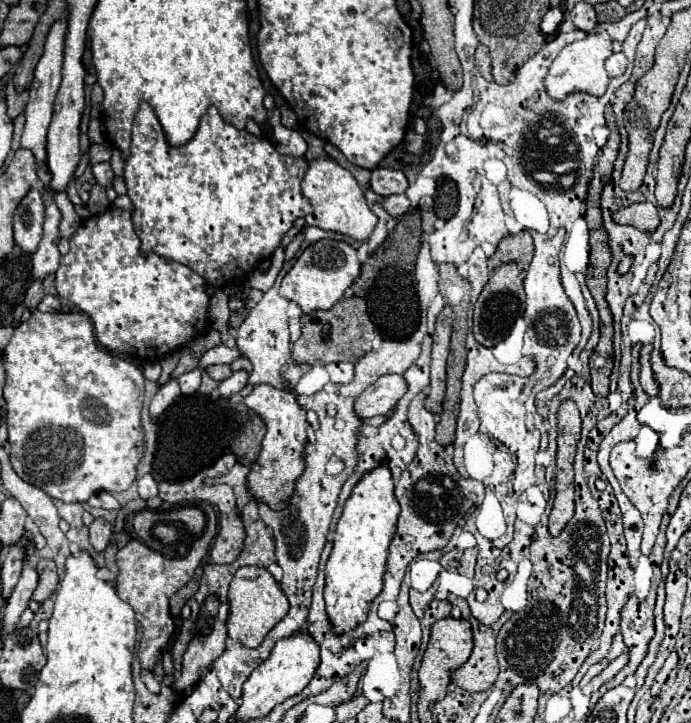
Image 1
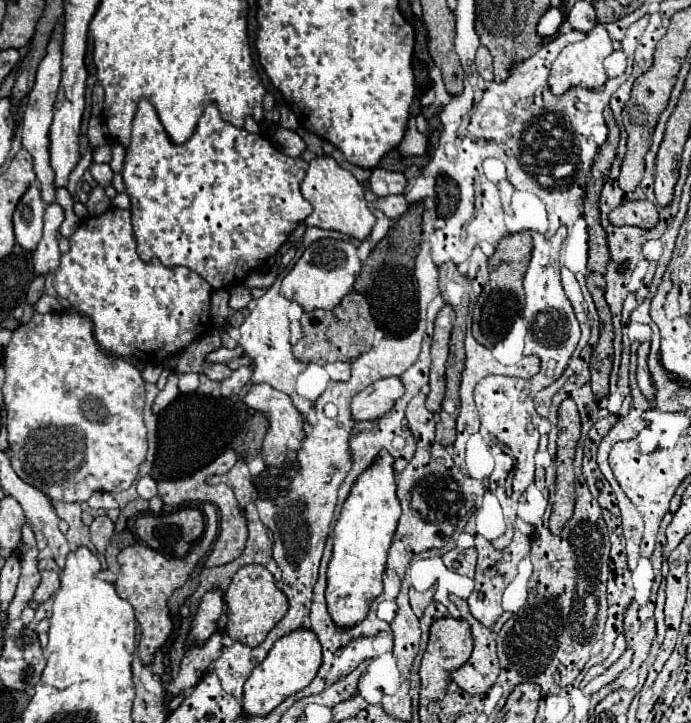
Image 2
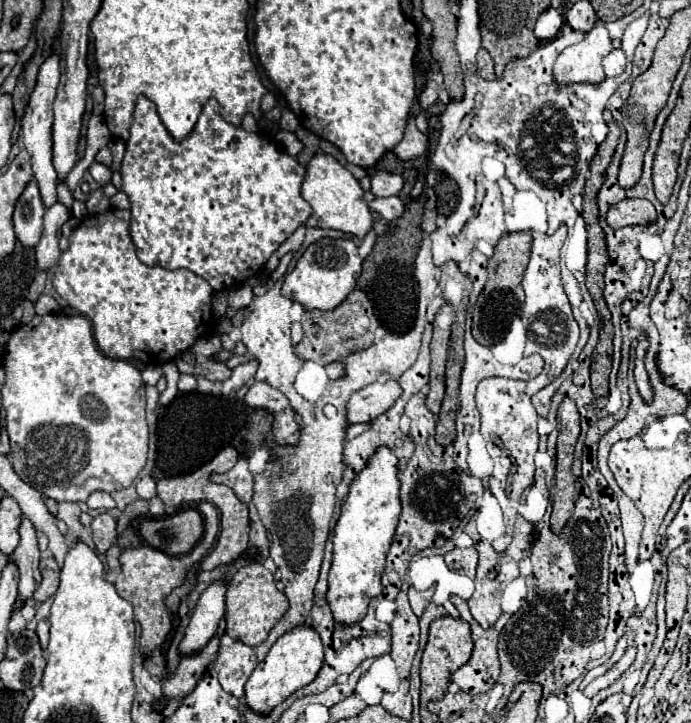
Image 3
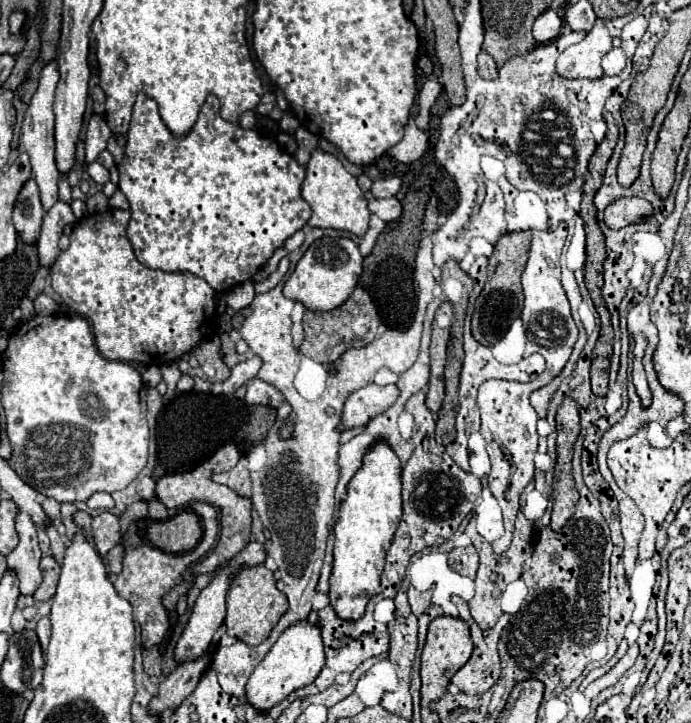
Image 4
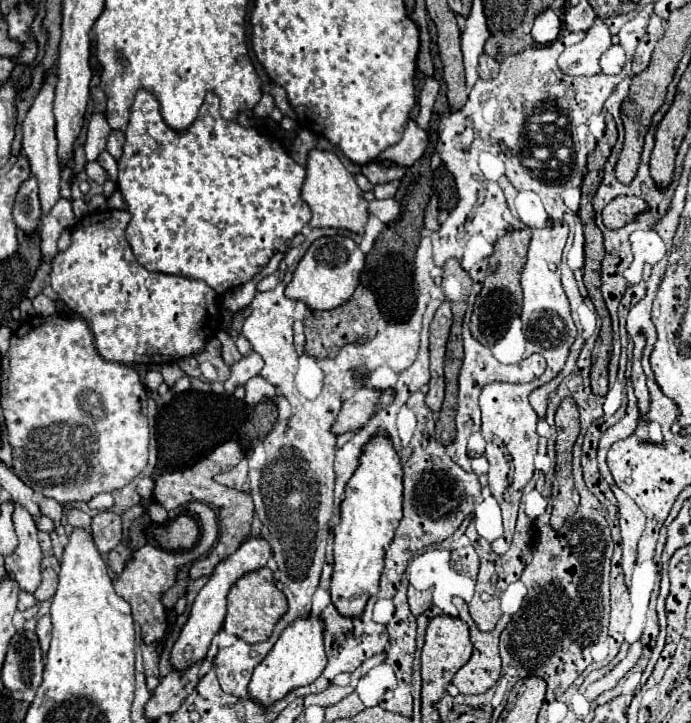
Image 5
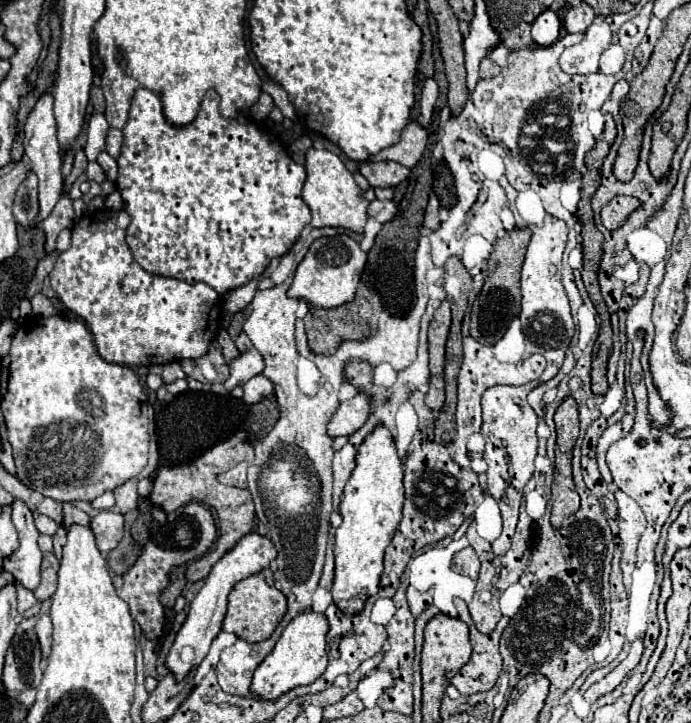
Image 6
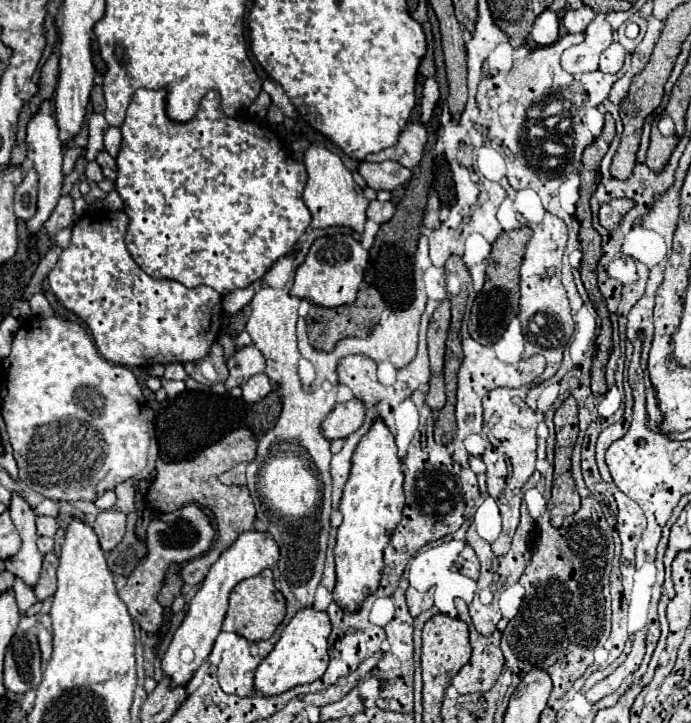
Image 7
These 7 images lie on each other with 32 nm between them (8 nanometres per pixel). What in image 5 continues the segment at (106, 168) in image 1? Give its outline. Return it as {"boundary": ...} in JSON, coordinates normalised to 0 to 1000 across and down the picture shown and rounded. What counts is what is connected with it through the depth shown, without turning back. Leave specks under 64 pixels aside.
{"boundary":[[[127,224],[124,230],[124,241],[130,249],[136,249],[139,254],[151,254],[156,249],[156,241],[151,238],[151,232],[142,224]]]}

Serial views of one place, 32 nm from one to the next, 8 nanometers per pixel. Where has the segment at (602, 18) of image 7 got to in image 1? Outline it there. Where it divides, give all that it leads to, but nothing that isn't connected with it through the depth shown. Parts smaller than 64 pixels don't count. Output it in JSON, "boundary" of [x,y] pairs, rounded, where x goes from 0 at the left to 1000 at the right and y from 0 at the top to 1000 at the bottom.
{"boundary":[[[863,41],[863,44],[854,44],[845,55],[836,55],[836,58],[828,58],[822,61],[810,75],[808,80],[799,86],[796,91],[796,100],[787,111],[790,116],[790,124],[799,136],[805,138],[816,138],[825,127],[854,127],[854,130],[874,130],[877,124],[877,116],[880,116],[880,102],[874,97],[874,83],[886,75],[886,55],[880,50],[877,41]]]}

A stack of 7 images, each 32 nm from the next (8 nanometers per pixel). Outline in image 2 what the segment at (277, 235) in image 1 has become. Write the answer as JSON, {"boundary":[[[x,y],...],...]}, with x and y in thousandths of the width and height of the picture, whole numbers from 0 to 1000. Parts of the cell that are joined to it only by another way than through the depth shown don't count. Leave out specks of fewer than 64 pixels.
{"boundary":[[[203,136],[200,141],[200,152],[197,152],[197,160],[194,160],[194,169],[191,169],[191,191],[188,191],[188,202],[182,205],[182,219],[179,219],[179,232],[177,232],[177,246],[179,246],[179,260],[182,260],[182,268],[191,279],[191,315],[194,315],[194,329],[197,329],[197,337],[200,337],[200,354],[208,360],[208,362],[217,362],[220,357],[229,357],[237,368],[243,371],[252,371],[252,368],[269,368],[275,371],[278,376],[289,379],[304,396],[310,396],[310,401],[318,401],[318,398],[333,398],[339,396],[342,390],[350,390],[359,379],[376,373],[376,368],[402,349],[402,343],[414,335],[414,329],[428,318],[428,313],[434,307],[440,307],[449,296],[452,296],[452,285],[446,282],[446,277],[440,277],[440,271],[434,268],[434,254],[440,249],[440,241],[443,241],[443,224],[437,224],[434,219],[420,219],[414,213],[408,213],[391,194],[373,188],[373,185],[365,185],[365,183],[356,183],[350,177],[342,177],[330,169],[324,169],[315,158],[315,147],[313,141],[304,141],[292,158],[292,163],[287,166],[284,172],[284,180],[281,185],[266,196],[266,199],[252,199],[246,194],[246,188],[240,185],[240,180],[234,177],[234,169],[223,152],[223,147],[211,138],[211,136]]]}

